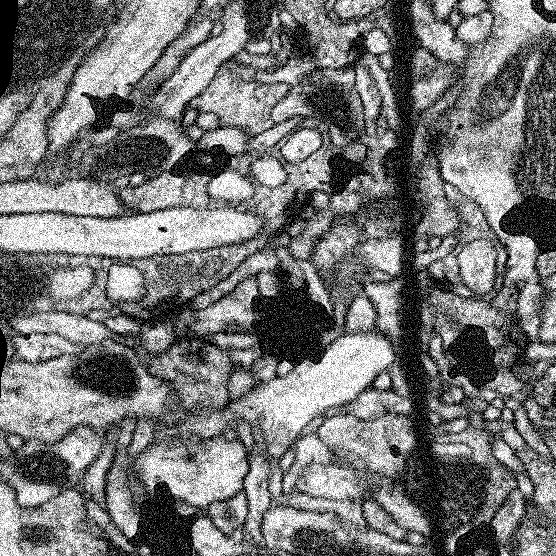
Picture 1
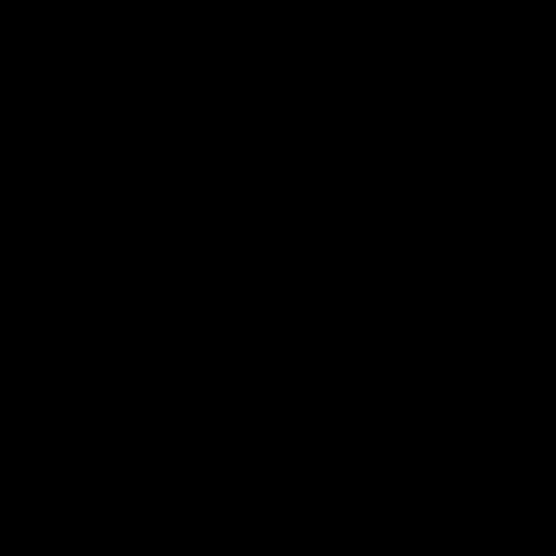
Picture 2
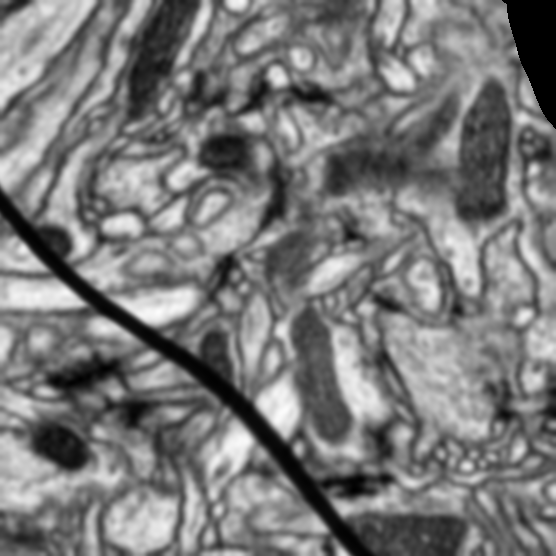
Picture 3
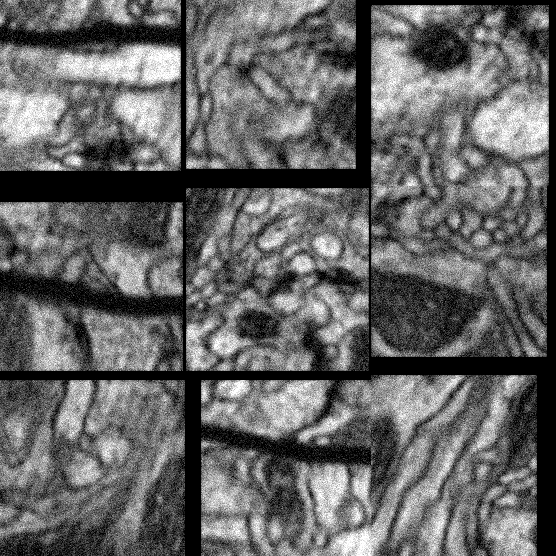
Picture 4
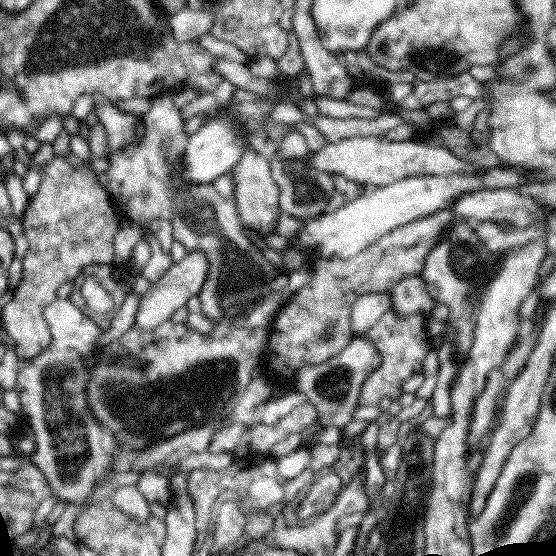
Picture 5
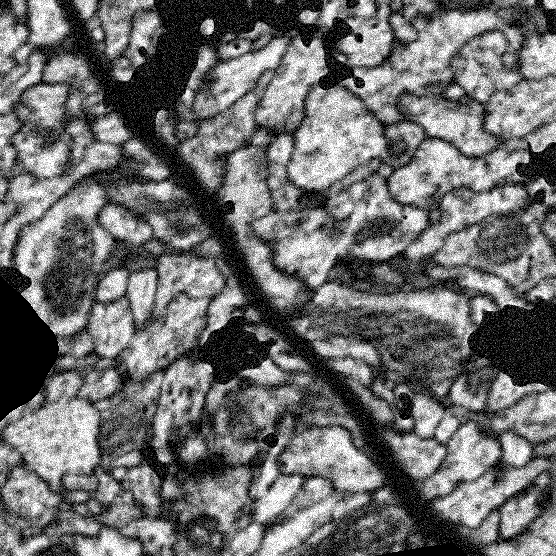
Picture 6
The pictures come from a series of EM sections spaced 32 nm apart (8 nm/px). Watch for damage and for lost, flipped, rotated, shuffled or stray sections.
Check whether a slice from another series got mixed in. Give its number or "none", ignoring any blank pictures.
6

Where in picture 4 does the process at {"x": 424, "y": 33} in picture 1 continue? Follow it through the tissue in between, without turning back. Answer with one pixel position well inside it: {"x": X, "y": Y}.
{"x": 79, "y": 471}

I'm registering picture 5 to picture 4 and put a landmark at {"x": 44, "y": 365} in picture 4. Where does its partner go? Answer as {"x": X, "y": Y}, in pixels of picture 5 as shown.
{"x": 144, "y": 167}

